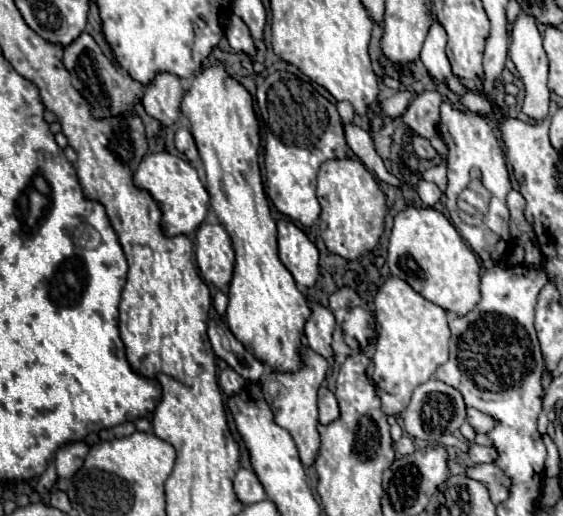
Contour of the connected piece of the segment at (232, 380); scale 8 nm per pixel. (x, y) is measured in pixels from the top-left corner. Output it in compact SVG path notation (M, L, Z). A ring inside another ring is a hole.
M227 368L227 370L223 370L219 374L219 386L221 386L221 390L227 396L233 396L233 394L237 394L237 390L243 390L245 380L237 372L233 372L231 368Z

